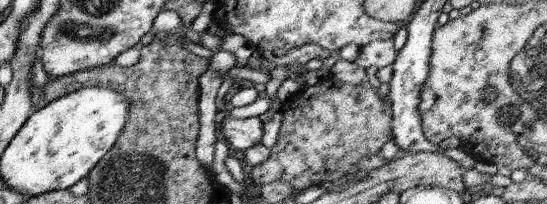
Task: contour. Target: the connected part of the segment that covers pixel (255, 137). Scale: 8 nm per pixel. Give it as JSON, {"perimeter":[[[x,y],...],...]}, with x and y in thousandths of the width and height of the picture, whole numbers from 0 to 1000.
{"perimeter":[[[415,544],[404,564],[397,642],[408,652],[406,681],[415,686],[424,730],[448,740],[477,691],[481,637],[473,578],[430,583]]]}

